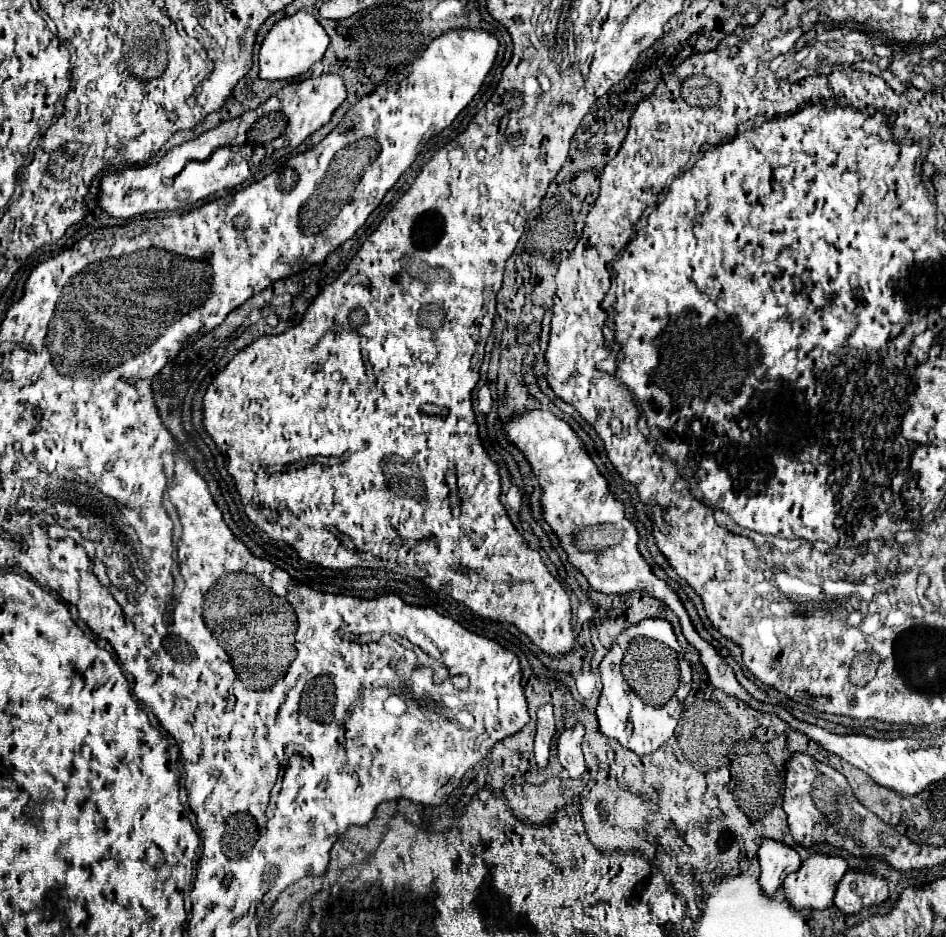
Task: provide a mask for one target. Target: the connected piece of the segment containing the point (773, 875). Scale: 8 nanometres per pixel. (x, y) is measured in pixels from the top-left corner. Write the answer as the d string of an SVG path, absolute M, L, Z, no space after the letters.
M764 840L758 850L760 860L760 886L768 896L774 896L782 888L782 882L788 874L796 872L800 868L800 856L790 846L776 842L776 840Z

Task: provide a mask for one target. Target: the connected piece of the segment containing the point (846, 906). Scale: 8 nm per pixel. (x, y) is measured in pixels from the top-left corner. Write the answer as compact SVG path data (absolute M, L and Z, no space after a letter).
M848 870L838 884L834 906L844 914L856 914L862 908L878 906L888 900L886 880L874 874Z

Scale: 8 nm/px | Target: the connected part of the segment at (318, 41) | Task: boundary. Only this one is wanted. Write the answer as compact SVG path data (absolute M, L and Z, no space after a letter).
M296 12L292 16L286 16L278 20L270 32L264 36L258 60L260 60L260 78L262 80L288 80L294 76L304 74L310 70L318 60L322 60L326 48L328 48L328 34L322 28L322 24L310 14L310 12Z

